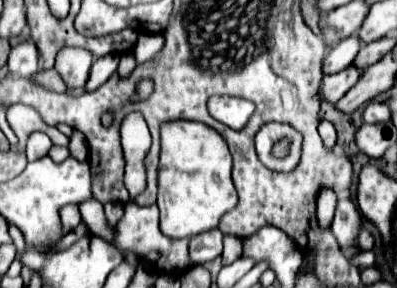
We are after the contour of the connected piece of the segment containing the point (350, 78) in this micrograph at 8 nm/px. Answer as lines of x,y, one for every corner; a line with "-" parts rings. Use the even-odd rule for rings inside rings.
351,64
349,68
337,72
337,74
327,74
323,78
323,88
321,88
321,98
329,100
329,102
337,102
349,88
353,88
353,84
361,78
363,70
357,68
355,64

